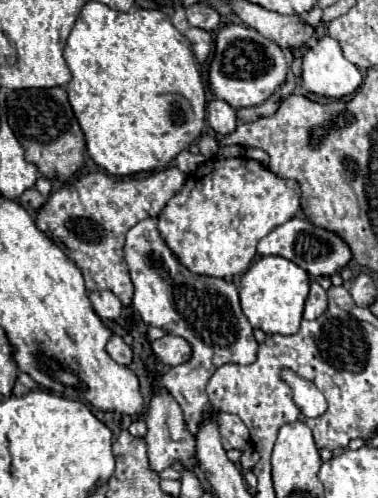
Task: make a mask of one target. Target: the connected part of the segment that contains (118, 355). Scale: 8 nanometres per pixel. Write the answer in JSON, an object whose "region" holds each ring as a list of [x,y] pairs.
{"region":[[[112,335],[108,345],[106,345],[106,353],[118,363],[118,365],[130,365],[132,363],[132,349],[122,341],[122,337]]]}

